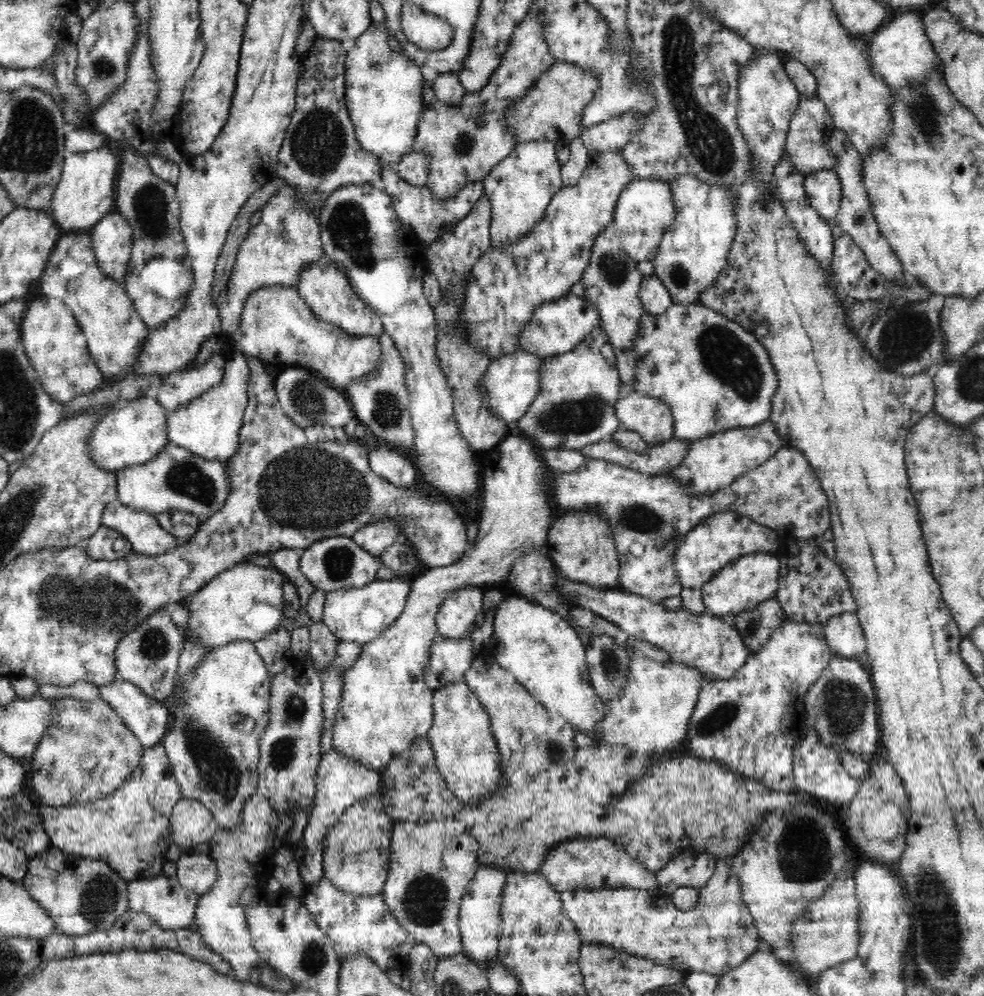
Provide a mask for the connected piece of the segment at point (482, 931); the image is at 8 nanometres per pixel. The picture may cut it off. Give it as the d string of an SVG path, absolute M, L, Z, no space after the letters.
M479 864L472 880L468 883L466 894L462 897L459 925L463 950L479 964L492 962L498 954L498 942L501 934L501 900L503 899L504 885L509 872L497 868L494 864Z

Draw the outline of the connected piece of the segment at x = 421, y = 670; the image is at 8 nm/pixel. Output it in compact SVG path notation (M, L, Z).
M511 430L497 444L486 462L482 478L484 501L481 509L479 531L472 546L465 551L458 562L450 566L429 569L411 581L411 591L401 616L393 622L379 638L364 645L358 660L345 672L343 695L333 726L333 744L344 756L381 772L400 753L408 750L416 737L427 734L434 722L434 689L425 681L425 670L430 658L430 650L437 635L436 618L444 601L454 592L466 588L498 587L506 584L514 563L528 553L543 551L547 544L548 528L556 515L552 505L552 490L546 483L546 465L541 456L541 448L533 440L519 431Z

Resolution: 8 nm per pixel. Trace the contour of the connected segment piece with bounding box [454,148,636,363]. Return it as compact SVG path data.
M616 148L591 153L582 179L575 185L564 186L552 197L545 210L544 218L537 222L536 230L532 230L528 238L507 249L490 248L478 259L471 270L471 275L467 278L464 302L458 308L458 316L454 318L454 333L460 339L466 339L468 345L476 347L476 351L488 355L490 363L520 349L519 336L536 309L544 303L565 297L571 292L572 286L581 281L583 272L588 268L590 252L598 234L613 222L619 194L634 179L636 179L634 169L624 159L622 150Z

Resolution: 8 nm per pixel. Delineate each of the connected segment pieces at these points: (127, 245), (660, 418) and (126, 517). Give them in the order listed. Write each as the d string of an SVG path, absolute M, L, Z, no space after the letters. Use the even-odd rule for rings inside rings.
M118 210L110 211L92 226L91 244L102 272L124 285L133 246L133 228Z
M633 390L616 403L615 409L620 424L628 431L641 434L652 447L675 437L672 411L659 398Z
M119 500L106 505L102 515L102 525L115 530L120 537L128 541L132 547L131 552L148 555L148 557L169 553L180 544L175 536L160 527L153 514L128 508Z

